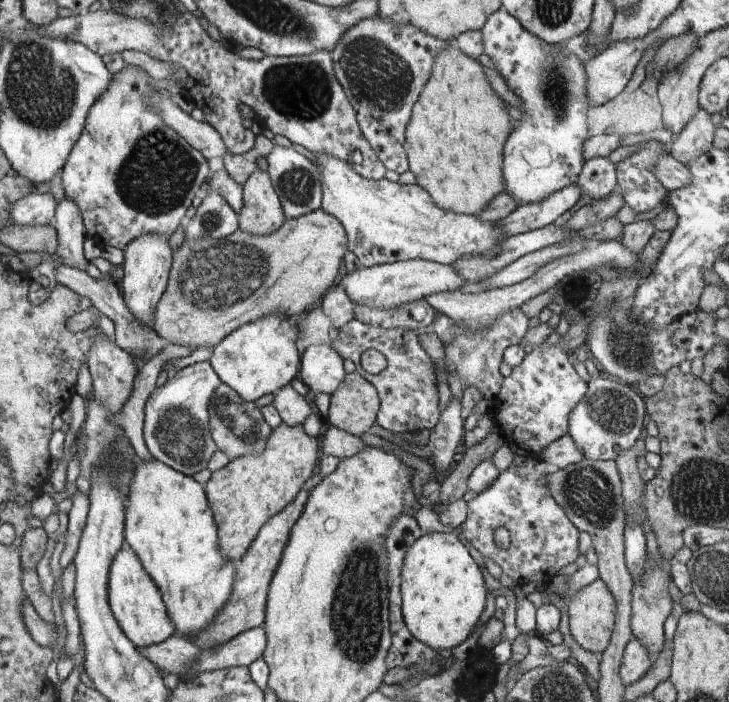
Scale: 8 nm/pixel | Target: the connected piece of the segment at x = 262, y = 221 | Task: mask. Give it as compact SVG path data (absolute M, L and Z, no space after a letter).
M256 169L243 186L242 210L237 213L239 228L252 234L272 234L286 222L278 190L267 172Z

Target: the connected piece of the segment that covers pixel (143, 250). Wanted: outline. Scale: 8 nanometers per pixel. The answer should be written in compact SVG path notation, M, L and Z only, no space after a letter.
M146 234L124 248L124 275L119 281L124 302L132 310L132 316L150 330L154 329L156 306L166 290L168 274L171 274L172 252L168 246L168 236Z

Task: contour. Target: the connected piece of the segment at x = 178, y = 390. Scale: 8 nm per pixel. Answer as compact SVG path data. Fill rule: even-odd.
M204 361L181 369L164 385L155 387L146 401L143 422L143 437L155 459L192 477L208 466L217 449L211 436L210 406L220 383L219 374L209 361Z

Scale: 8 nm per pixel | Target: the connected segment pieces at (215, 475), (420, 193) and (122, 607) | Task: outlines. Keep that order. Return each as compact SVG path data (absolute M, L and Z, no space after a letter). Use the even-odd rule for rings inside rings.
M282 423L270 433L266 448L260 454L235 458L211 474L204 488L218 521L220 552L228 560L240 562L264 524L294 502L302 484L314 474L318 458L320 446L316 438L308 436L303 426L291 427Z
M326 152L314 155L313 159L320 166L322 210L343 224L348 250L365 267L408 259L428 259L452 265L464 254L486 254L507 238L493 222L440 208L427 189L417 183L404 185L386 177L380 180L364 178L352 164L348 164L348 160L340 160Z
M126 543L119 554L112 560L110 579L108 580L108 598L111 611L119 621L119 627L137 646L152 646L175 634L176 626L168 616L167 605L164 604L163 593L159 585L148 576L143 562L136 552Z

